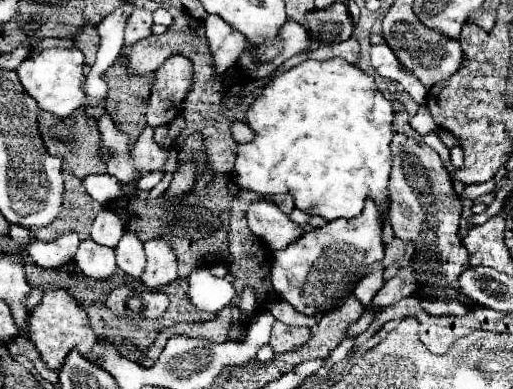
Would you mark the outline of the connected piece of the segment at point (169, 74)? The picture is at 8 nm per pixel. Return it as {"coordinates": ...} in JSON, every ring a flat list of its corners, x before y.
{"coordinates":[[184,55,168,57,156,71,146,119,150,127,168,125,182,111,182,99,190,91,192,63]]}

